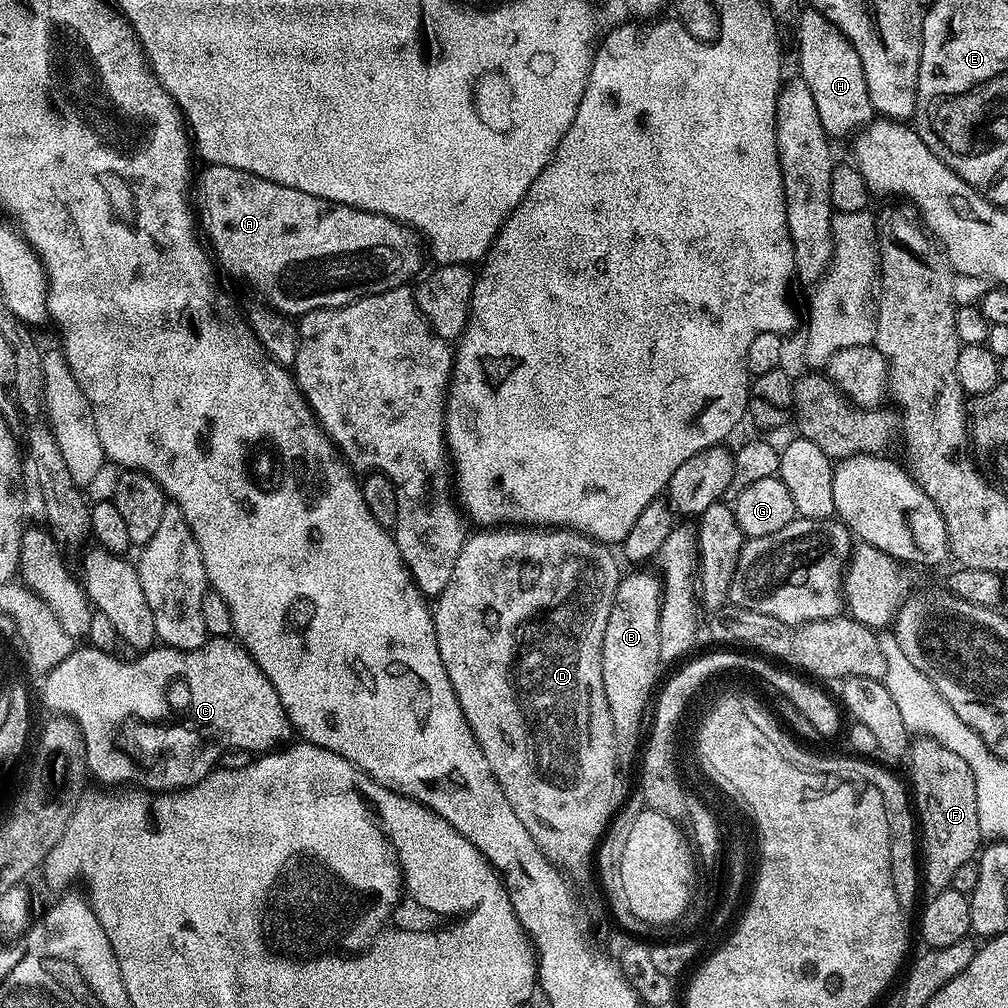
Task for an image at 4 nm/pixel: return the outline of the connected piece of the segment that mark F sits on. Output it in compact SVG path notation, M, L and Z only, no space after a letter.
M927 738L911 741L906 763L912 767L910 788L914 793L918 832L922 837L923 883L927 887L929 884L932 890L951 888L954 873L961 866L973 863L982 848L974 774L970 774L970 766L958 758L954 750L946 750L946 746Z

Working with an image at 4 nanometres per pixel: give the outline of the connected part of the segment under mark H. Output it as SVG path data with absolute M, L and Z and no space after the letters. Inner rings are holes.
M805 8L796 24L796 56L800 59L798 75L805 80L814 96L825 134L835 138L847 132L855 133L874 116L866 74L862 70L862 58L858 58L858 50L854 50L846 34L842 34L834 22L827 20L817 8Z

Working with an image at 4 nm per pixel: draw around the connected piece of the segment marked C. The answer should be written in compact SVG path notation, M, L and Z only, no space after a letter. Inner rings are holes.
M214 636L204 641L200 648L195 648L189 652L183 652L177 648L167 646L153 646L140 656L137 660L132 660L129 664L119 664L113 653L103 652L91 646L73 647L72 653L54 670L50 670L43 677L44 680L44 704L53 713L67 714L76 720L81 728L82 736L85 738L86 762L88 771L93 777L95 775L101 780L101 785L112 786L117 784L127 784L130 786L139 785L145 790L153 792L171 792L182 788L189 788L192 784L197 784L202 778L206 778L209 772L217 767L219 758L224 752L231 748L250 751L253 754L264 754L275 749L290 733L288 715L282 706L282 698L278 698L278 690L270 686L270 678L262 674L262 670L254 662L254 658L235 639L226 636Z

